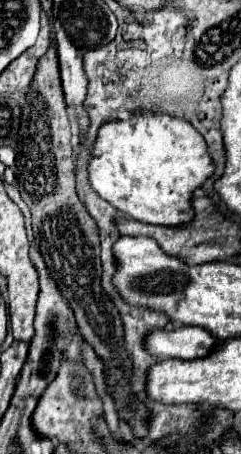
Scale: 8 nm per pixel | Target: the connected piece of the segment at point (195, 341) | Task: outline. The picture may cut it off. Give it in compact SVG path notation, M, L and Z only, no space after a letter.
M184 326L172 332L154 330L146 338L148 352L158 358L180 358L180 360L206 358L206 354L210 354L216 346L218 338L214 338L208 330L194 326Z

